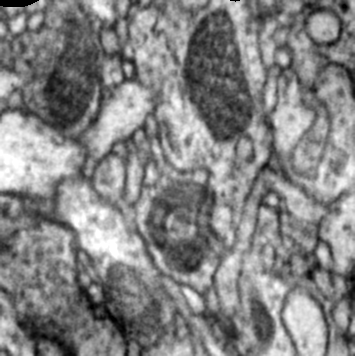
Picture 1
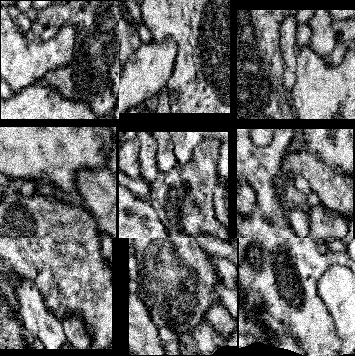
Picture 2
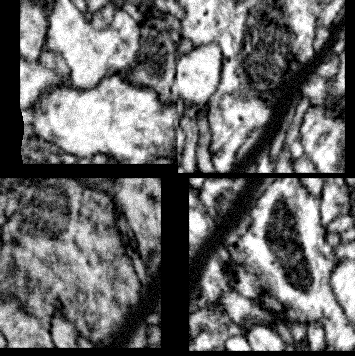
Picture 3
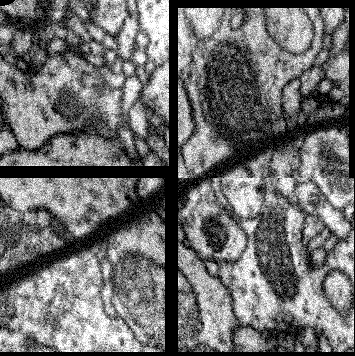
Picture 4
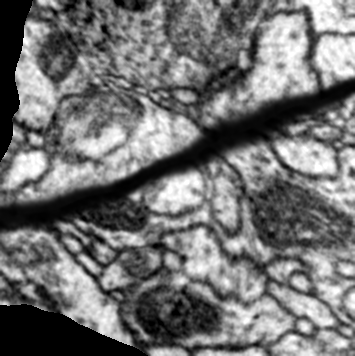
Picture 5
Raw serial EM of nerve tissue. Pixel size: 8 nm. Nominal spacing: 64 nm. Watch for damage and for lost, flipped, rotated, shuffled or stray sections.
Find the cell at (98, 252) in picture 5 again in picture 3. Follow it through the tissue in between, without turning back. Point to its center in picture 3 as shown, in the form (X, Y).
(335, 200)

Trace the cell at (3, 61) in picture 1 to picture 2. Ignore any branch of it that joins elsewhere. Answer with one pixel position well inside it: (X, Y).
(24, 24)

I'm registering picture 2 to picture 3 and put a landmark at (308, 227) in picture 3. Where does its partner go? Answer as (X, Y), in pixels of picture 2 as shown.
(302, 245)

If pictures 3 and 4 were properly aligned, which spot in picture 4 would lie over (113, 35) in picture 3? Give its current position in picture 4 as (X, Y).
(49, 85)

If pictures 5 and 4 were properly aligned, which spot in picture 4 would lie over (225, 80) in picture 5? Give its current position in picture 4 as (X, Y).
(66, 231)

